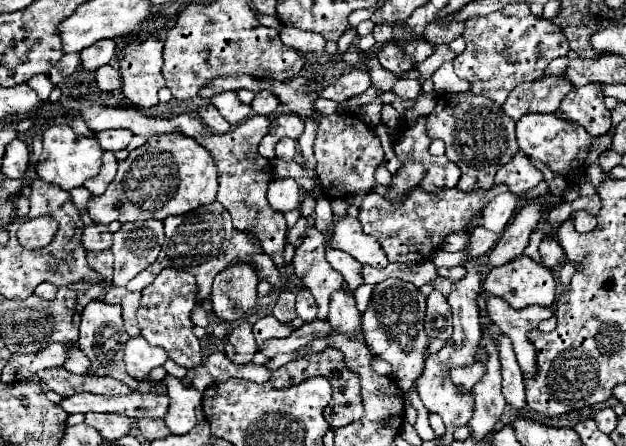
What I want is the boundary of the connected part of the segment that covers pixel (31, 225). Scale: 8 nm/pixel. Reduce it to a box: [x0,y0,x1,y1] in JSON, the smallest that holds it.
[18,216,58,250]

